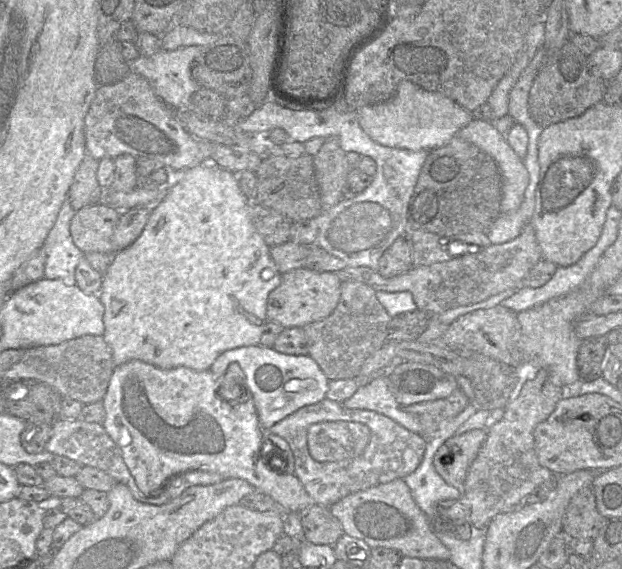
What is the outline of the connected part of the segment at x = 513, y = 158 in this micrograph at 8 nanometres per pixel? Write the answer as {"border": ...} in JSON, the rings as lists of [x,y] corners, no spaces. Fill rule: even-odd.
{"border":[[[472,119],[460,129],[457,136],[474,144],[489,154],[496,162],[501,174],[501,213],[517,210],[529,183],[529,174],[517,154],[488,121]]]}

